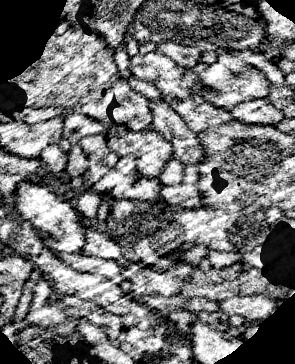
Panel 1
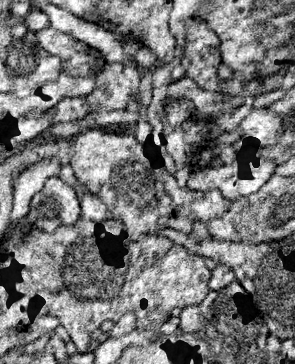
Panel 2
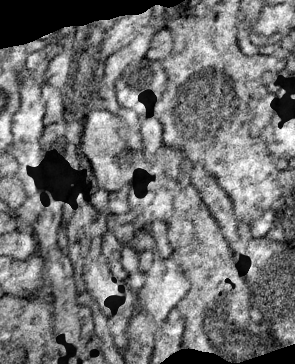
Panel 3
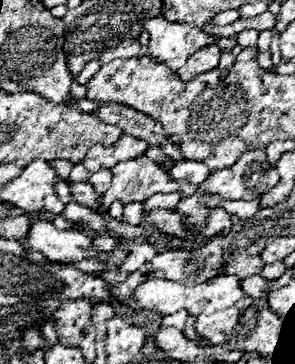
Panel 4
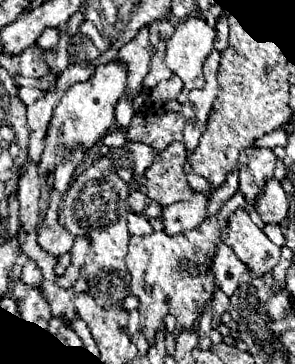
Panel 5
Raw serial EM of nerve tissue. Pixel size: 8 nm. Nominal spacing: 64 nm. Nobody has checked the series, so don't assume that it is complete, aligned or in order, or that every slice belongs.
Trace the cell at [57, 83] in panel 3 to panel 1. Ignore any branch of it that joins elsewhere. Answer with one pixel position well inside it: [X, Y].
[256, 307]

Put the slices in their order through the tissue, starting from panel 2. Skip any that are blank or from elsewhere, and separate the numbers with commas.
2, 3, 4, 1, 5

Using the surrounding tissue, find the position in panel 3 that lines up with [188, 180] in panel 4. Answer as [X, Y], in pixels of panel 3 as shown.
[143, 141]

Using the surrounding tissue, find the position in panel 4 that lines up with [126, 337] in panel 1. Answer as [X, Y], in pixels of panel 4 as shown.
[198, 330]

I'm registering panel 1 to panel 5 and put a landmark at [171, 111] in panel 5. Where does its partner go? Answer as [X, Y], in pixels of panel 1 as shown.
[78, 152]

